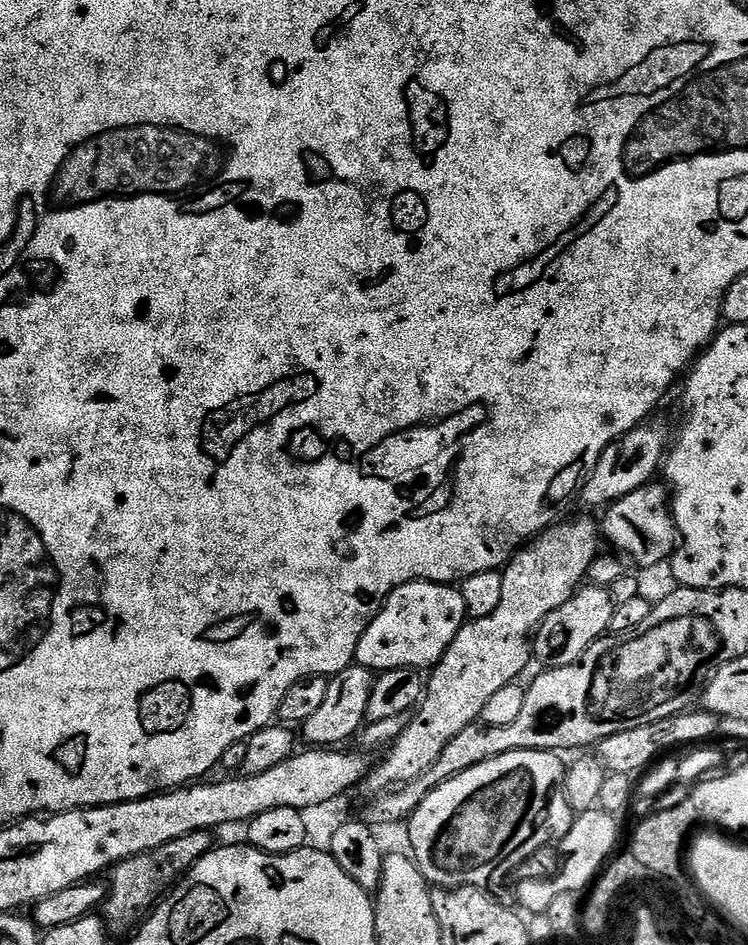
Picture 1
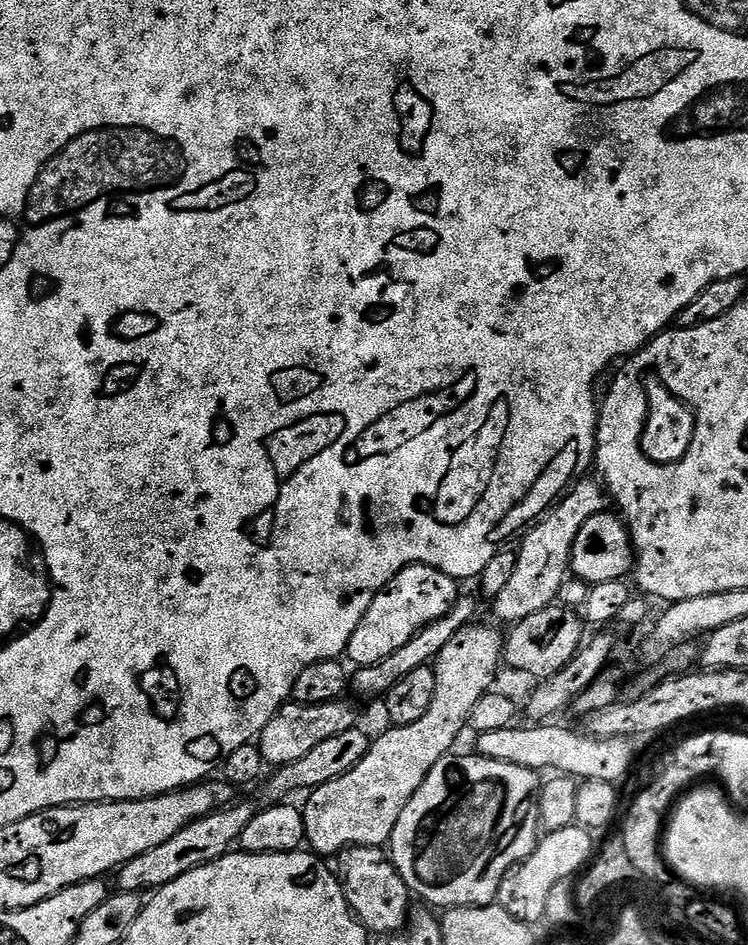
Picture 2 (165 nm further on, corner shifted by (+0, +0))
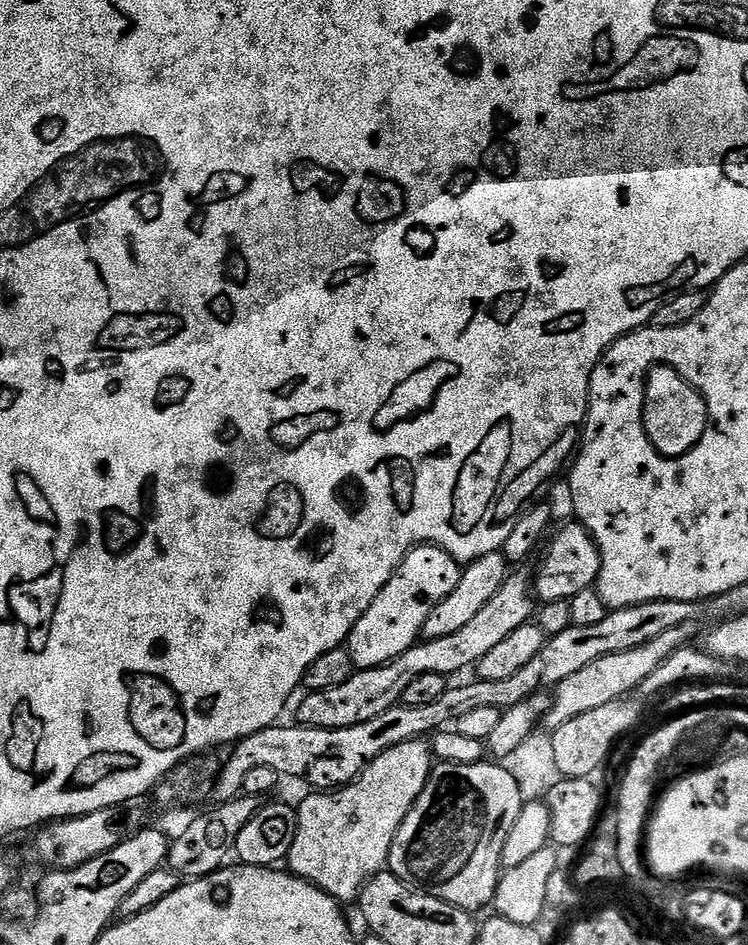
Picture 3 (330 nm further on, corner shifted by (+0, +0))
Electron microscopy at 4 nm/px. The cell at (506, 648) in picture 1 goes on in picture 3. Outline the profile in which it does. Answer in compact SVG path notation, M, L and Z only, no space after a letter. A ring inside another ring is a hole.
M427 739L402 742L378 754L352 783L306 797L298 804L296 837L288 851L287 871L309 880L341 905L359 901L368 879L385 871L394 838L432 777L433 767Z

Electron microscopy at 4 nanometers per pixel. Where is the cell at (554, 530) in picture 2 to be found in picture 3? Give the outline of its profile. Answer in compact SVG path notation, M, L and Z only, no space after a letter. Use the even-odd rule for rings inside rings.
M509 575L503 586L482 606L482 611L458 634L450 634L450 638L417 642L396 660L382 668L365 668L353 672L350 682L336 686L334 690L313 692L305 695L300 704L300 716L305 725L313 728L349 728L370 722L370 718L378 718L378 714L386 714L386 710L397 707L404 699L406 686L414 682L414 678L422 678L422 674L442 674L455 677L455 672L464 672L467 668L475 669L498 642L510 638L514 630L529 623L534 616L534 592L530 587L530 580L524 576Z

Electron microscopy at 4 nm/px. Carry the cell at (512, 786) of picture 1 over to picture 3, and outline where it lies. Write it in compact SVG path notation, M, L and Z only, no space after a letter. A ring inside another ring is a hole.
M481 762L470 766L440 764L433 767L432 777L394 838L387 867L409 888L447 904L469 910L484 908L487 904L489 907L495 901L496 887L502 875L506 838L510 838L510 830L514 830L514 822L518 822L518 814L522 814L524 806L518 782L503 769L500 762Z

